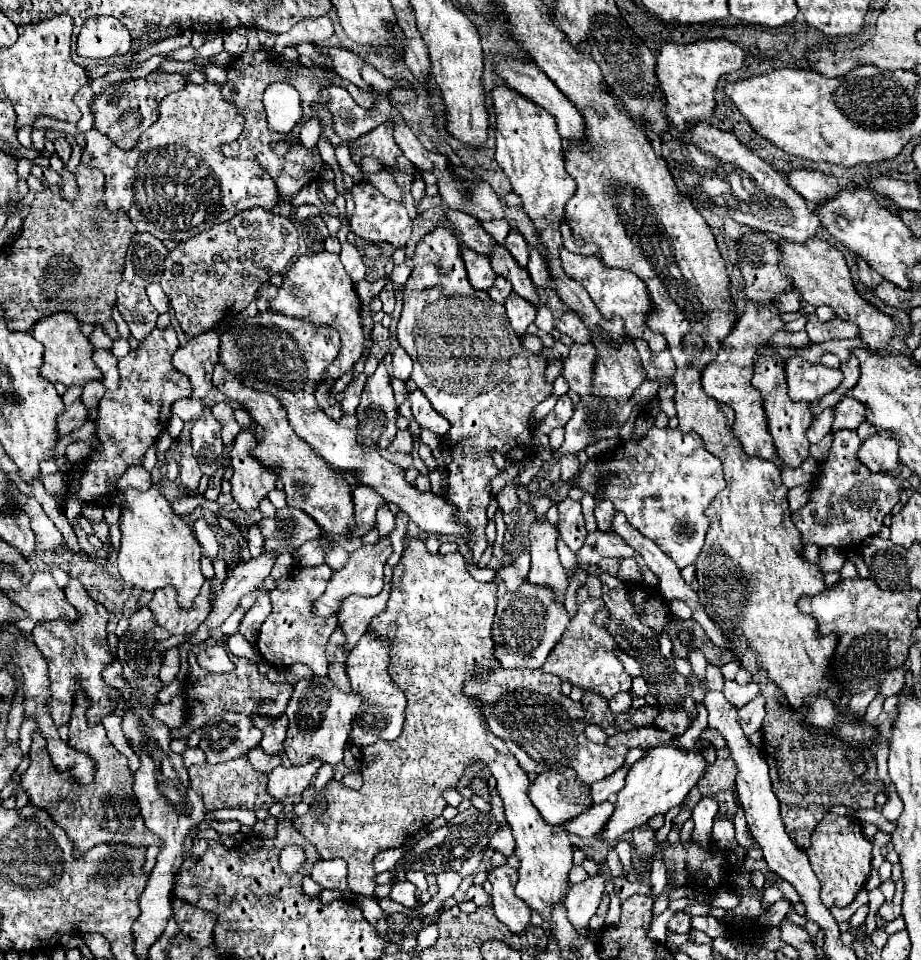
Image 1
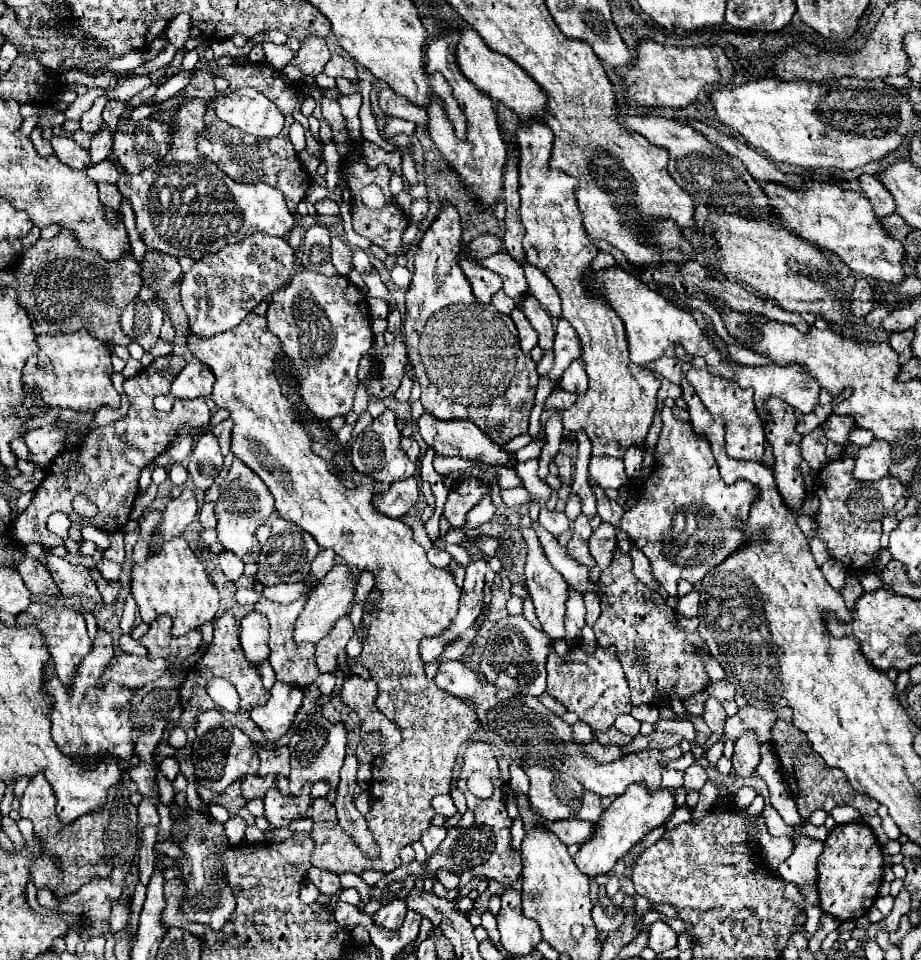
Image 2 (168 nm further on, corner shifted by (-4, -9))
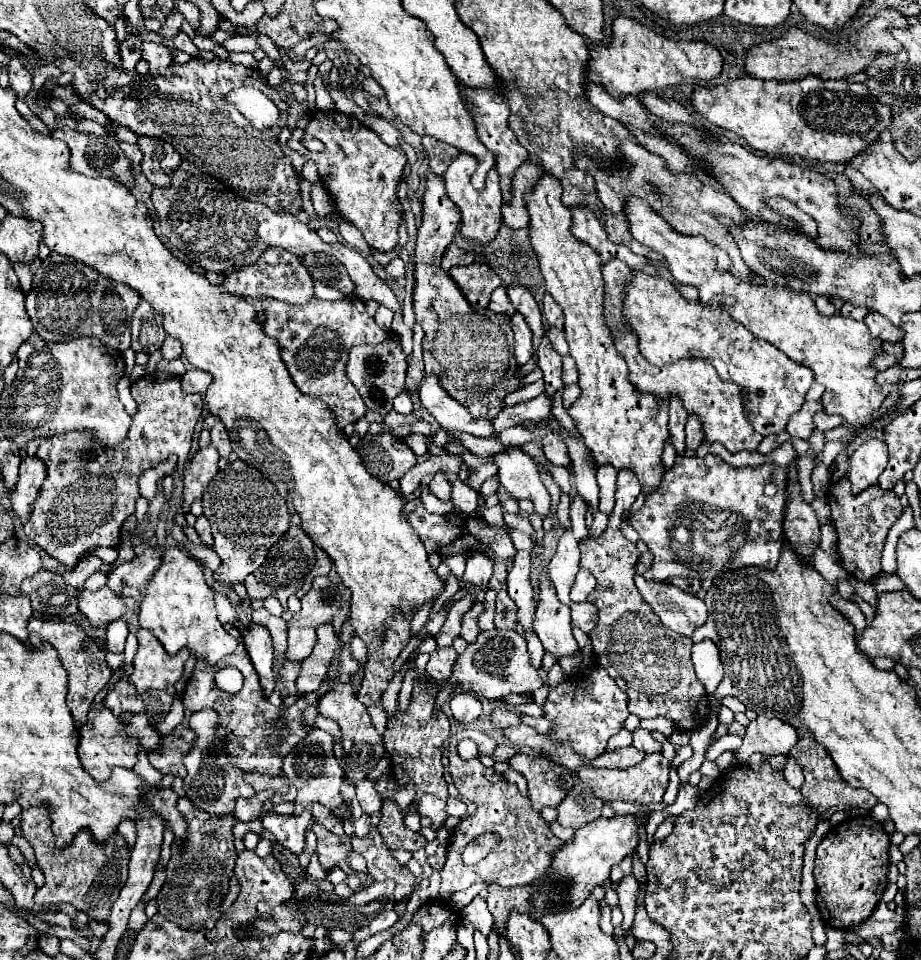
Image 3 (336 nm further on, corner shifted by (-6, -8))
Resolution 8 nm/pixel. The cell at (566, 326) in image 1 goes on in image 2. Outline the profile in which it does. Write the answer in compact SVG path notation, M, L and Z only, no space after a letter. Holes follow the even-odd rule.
M559 320L557 324L557 332L555 332L555 366L549 370L551 378L559 378L565 368L579 358L579 338L575 336L575 330L571 328L571 324L567 324L567 320Z

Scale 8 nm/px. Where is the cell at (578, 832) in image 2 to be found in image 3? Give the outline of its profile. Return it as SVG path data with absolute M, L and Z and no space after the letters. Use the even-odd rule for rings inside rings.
M463 729L449 737L447 757L449 757L449 773L453 777L453 785L459 791L459 799L467 803L475 803L475 815L461 819L451 833L451 839L447 845L447 861L441 869L439 893L463 891L469 885L481 883L481 881L493 881L493 883L499 883L501 887L519 887L519 885L535 883L539 877L545 875L553 859L553 851L559 849L563 843L551 833L545 819L541 819L541 815L529 807L529 799L523 797L515 785L507 783L503 775L497 775L493 769L487 769L479 761L479 757L471 761L461 761L457 757L457 741L463 737L469 737L469 733L471 729ZM483 833L499 835L497 849L491 851L477 865L467 867L461 861L461 851L475 837Z

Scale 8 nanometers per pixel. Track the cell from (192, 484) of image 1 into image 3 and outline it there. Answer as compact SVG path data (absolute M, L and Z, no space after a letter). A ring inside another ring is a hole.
M149 547L145 553L137 555L133 561L117 565L109 577L107 577L107 587L121 597L123 587L135 587L135 589L145 589L149 577L161 563L161 549L159 547Z

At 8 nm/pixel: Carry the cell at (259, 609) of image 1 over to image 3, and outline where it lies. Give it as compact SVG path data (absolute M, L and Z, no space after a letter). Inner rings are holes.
M249 625L245 633L245 647L251 657L251 663L259 675L259 683L263 687L263 695L271 695L275 689L275 675L273 675L273 643L271 635L261 625Z

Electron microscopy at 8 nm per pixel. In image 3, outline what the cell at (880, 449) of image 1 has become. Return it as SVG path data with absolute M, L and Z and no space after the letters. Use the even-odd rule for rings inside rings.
M869 439L859 445L849 457L847 477L853 493L861 493L869 485L877 485L879 475L885 471L887 447L879 439Z

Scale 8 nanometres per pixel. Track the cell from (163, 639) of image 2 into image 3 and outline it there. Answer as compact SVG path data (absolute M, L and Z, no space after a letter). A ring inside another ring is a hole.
M147 629L137 631L137 643L139 647L133 660L134 670L129 677L129 683L133 683L137 693L145 693L147 689L165 689L182 678L183 663L191 655L189 649L169 657L157 637Z

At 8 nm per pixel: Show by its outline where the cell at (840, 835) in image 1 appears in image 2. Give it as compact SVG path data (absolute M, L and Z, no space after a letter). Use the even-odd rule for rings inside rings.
M861 822L839 824L823 842L825 848L817 862L817 892L821 900L821 910L837 920L857 920L867 914L875 904L879 884L883 878L883 854L871 828Z

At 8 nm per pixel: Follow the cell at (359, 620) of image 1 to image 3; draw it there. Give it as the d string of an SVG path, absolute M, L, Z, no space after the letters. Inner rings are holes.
M325 623L317 629L317 645L313 647L313 653L301 663L301 673L297 677L297 691L305 695L319 689L325 675L329 673L335 651L337 651L335 631L331 623Z

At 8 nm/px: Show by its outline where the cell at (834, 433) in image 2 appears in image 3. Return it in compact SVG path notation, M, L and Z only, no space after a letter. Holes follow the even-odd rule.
M817 411L817 415L813 419L815 419L815 427L819 431L829 431L829 429L833 429L833 427L843 423L841 415L827 415L825 411Z

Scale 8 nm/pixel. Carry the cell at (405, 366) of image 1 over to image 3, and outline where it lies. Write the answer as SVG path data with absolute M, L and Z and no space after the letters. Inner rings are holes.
M403 391L401 395L397 395L397 399L393 399L393 403L395 403L393 409L395 409L397 413L407 415L407 413L413 411L413 405L411 405L411 399L409 399L409 393L407 393L407 391Z

